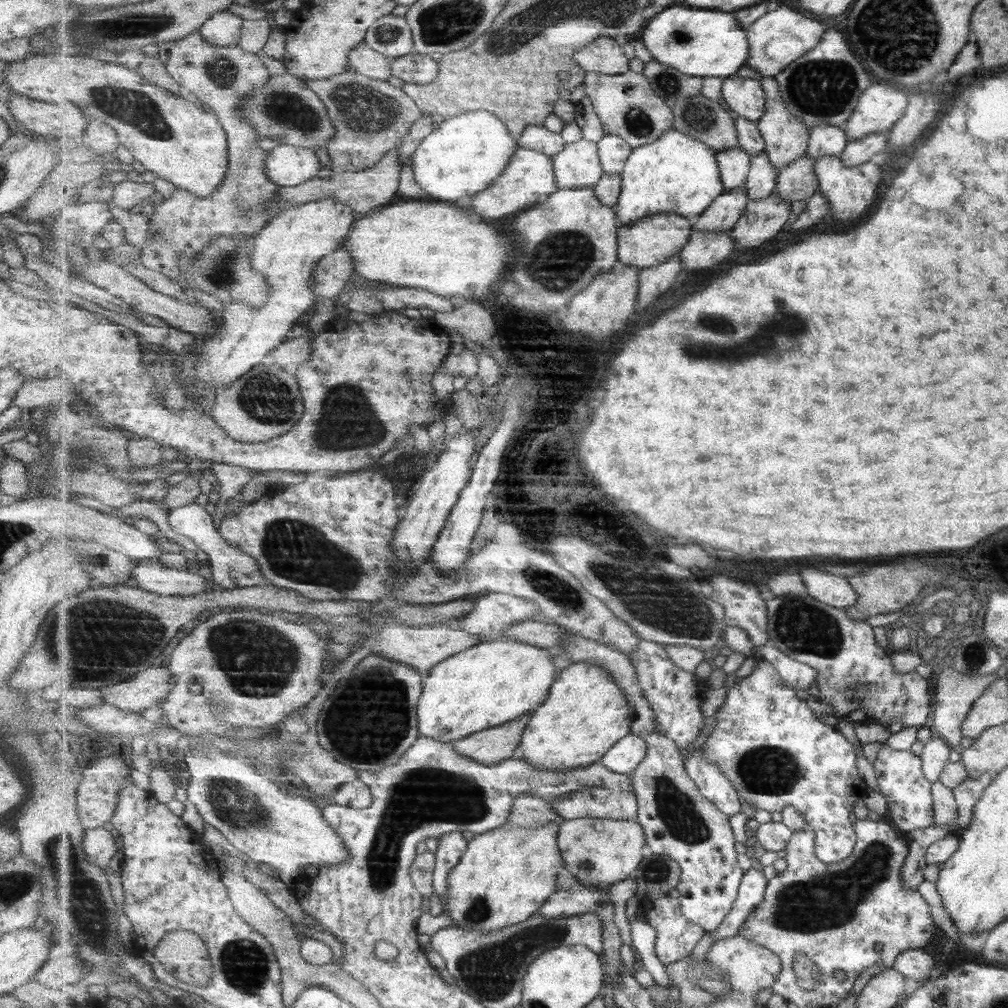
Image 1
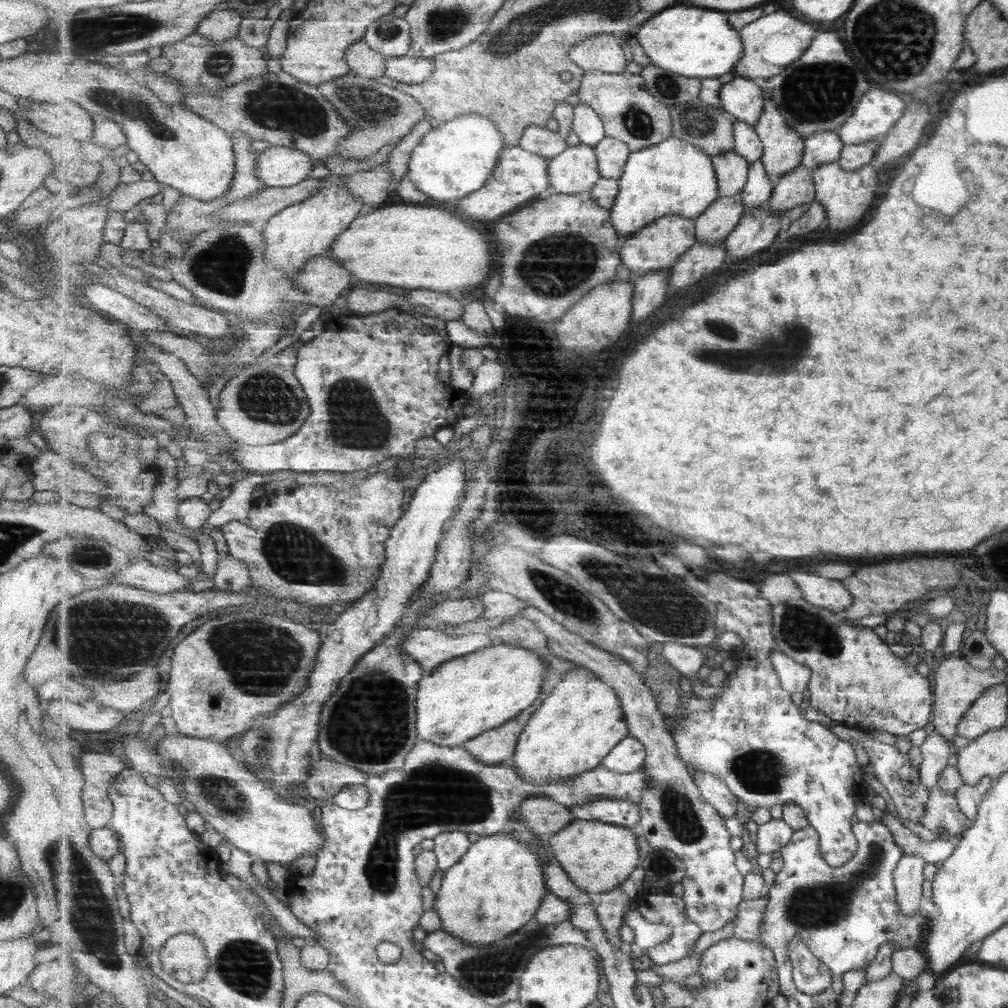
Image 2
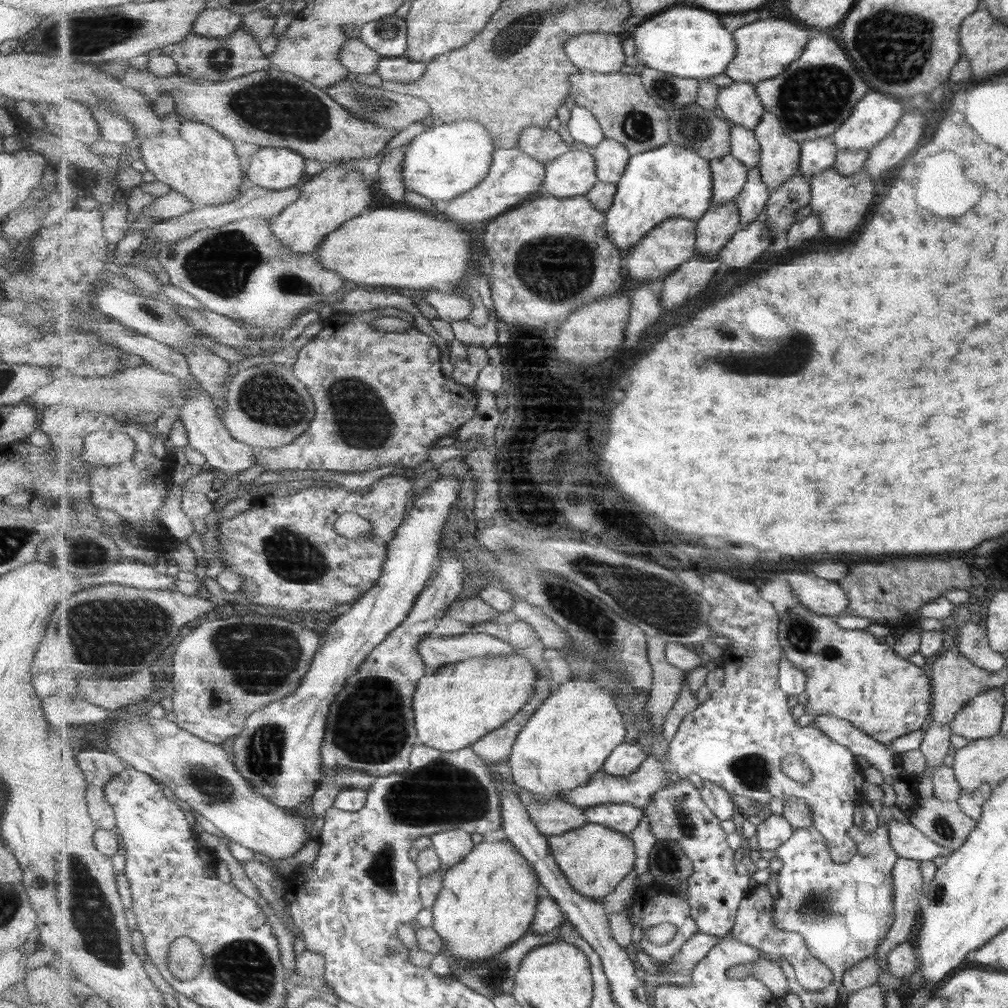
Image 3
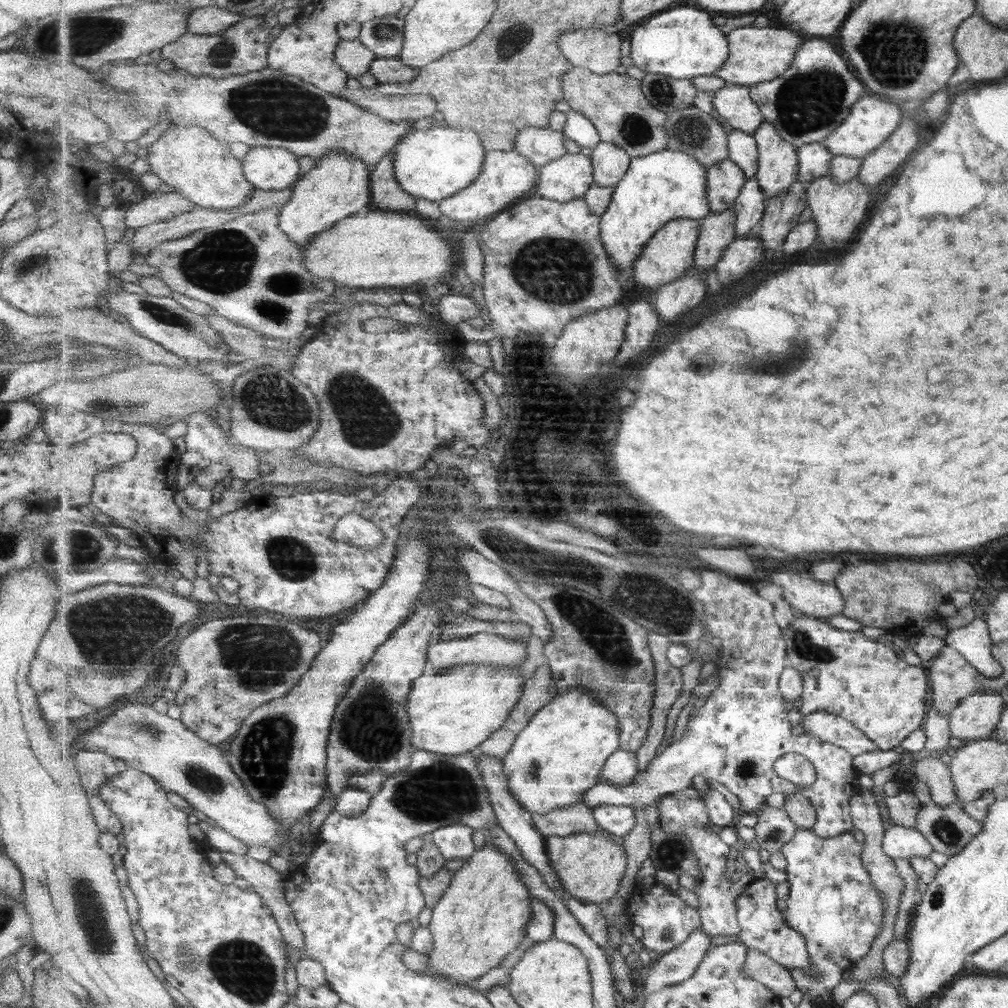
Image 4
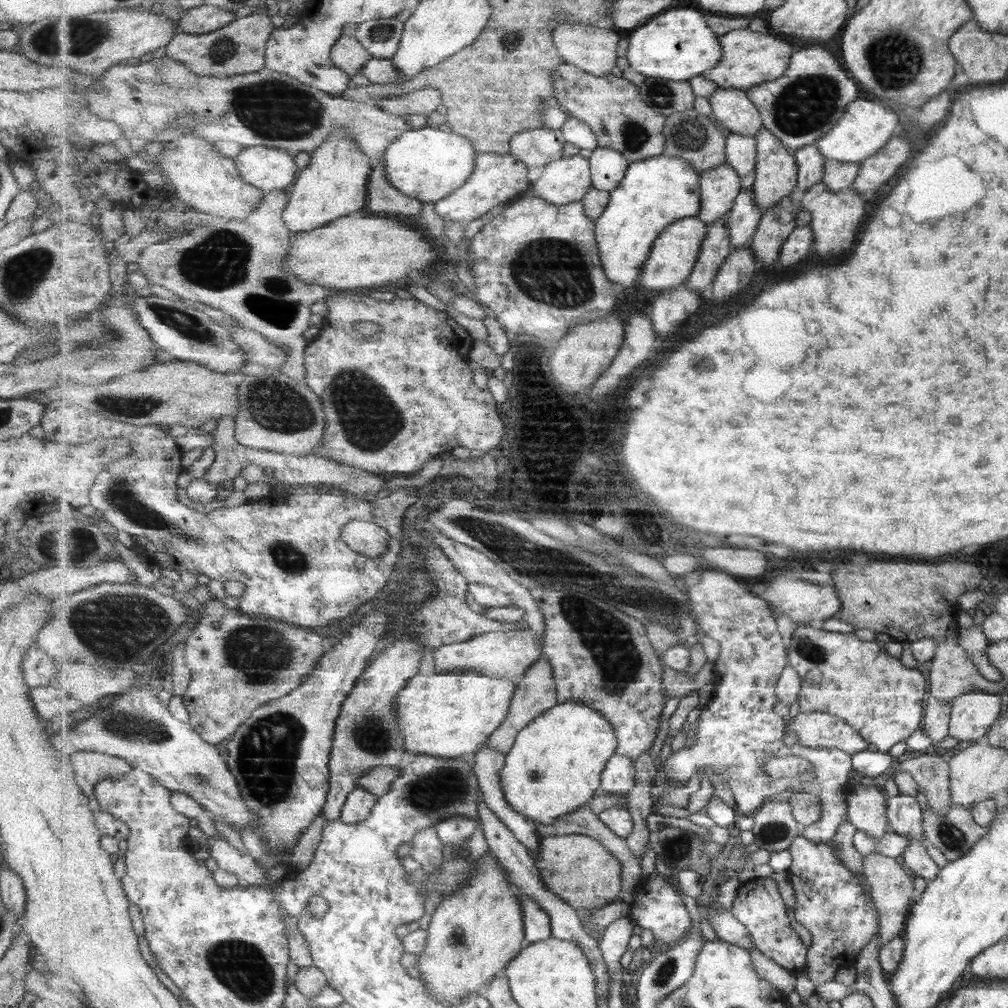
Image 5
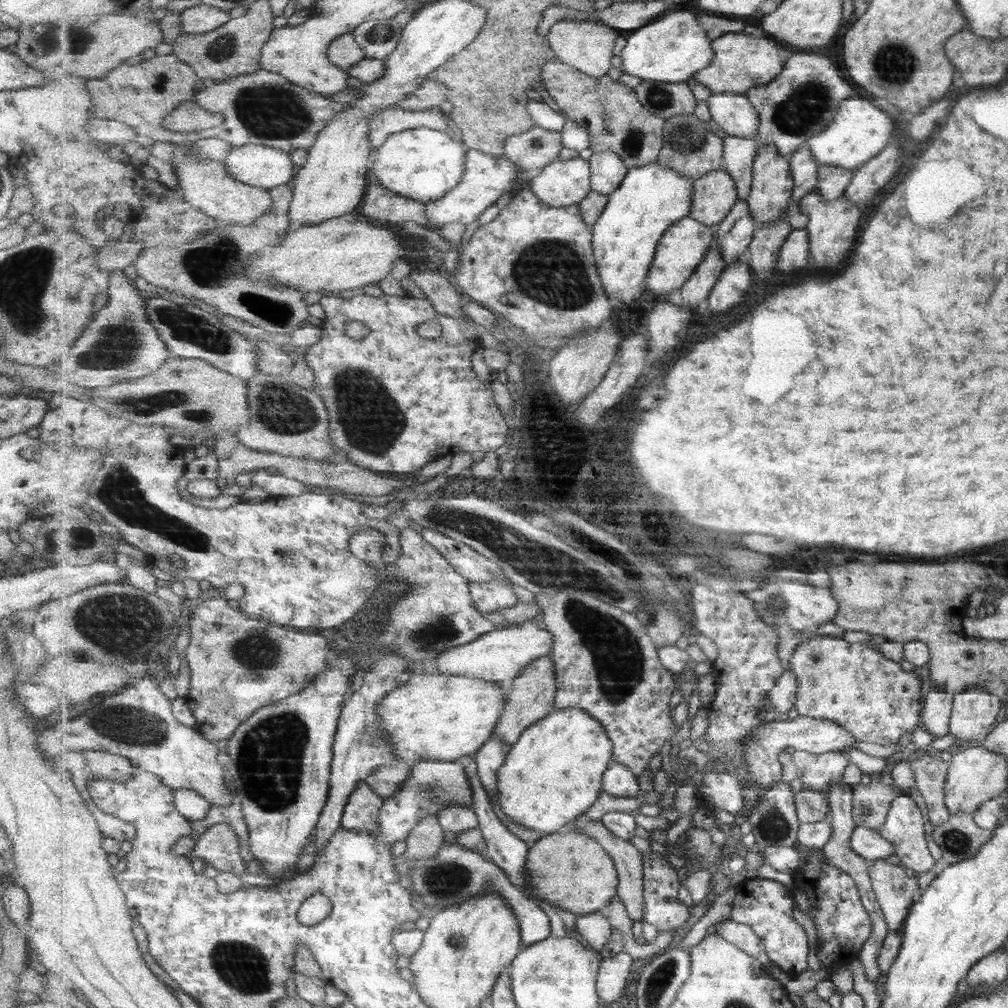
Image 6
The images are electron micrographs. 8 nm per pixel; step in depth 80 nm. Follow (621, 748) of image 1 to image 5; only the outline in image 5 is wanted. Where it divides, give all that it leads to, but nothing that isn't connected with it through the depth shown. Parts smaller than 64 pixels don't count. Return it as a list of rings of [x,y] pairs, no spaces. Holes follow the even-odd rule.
[[[616,754],[602,775],[602,789],[615,795],[628,795],[636,786],[637,768],[631,757]]]

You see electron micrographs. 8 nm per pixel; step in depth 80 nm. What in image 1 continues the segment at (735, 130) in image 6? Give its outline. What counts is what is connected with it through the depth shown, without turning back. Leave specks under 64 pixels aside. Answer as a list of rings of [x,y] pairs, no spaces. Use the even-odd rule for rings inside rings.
[[[733,75],[724,79],[722,96],[725,105],[736,116],[744,116],[753,122],[766,111],[766,92],[761,79]]]

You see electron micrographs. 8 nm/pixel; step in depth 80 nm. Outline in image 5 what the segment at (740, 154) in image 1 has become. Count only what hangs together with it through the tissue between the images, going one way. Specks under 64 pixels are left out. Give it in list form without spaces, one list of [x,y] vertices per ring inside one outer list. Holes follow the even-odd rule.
[[[722,164],[714,169],[700,173],[701,212],[696,217],[708,225],[727,217],[732,211],[736,198],[742,193],[742,182],[739,173],[730,165]]]

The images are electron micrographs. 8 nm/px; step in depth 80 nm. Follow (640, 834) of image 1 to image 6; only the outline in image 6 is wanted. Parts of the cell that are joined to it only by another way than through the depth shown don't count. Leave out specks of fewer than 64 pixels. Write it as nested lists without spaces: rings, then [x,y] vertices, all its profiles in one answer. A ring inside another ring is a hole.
[[[571,829],[545,834],[534,843],[528,852],[527,875],[532,888],[524,892],[527,896],[544,898],[578,917],[604,909],[618,896],[619,872],[612,856],[594,838]]]

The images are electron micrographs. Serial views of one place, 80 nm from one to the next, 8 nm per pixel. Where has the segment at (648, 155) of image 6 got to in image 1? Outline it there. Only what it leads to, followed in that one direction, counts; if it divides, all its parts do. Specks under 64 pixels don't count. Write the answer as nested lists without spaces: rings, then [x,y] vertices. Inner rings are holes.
[[[588,72],[583,86],[585,96],[592,100],[595,112],[604,124],[604,130],[621,136],[633,149],[659,140],[674,126],[672,104],[653,90],[648,77],[642,72],[616,75]]]

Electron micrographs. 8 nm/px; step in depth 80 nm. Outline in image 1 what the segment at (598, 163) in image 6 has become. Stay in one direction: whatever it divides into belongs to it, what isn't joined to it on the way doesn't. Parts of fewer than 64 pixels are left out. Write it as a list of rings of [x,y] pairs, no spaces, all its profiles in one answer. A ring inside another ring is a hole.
[[[609,133],[598,142],[598,148],[602,167],[607,174],[621,174],[633,150],[624,138]]]

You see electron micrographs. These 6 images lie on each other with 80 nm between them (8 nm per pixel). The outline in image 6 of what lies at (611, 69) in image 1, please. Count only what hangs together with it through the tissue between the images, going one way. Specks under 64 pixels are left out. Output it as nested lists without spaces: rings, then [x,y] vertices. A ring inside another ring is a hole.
[[[565,19],[557,21],[550,27],[547,37],[559,60],[573,65],[581,72],[588,73],[589,76],[602,77],[613,66],[611,58],[613,58],[613,48],[618,36],[617,31],[618,29],[610,26],[596,24],[591,19],[583,21]]]

